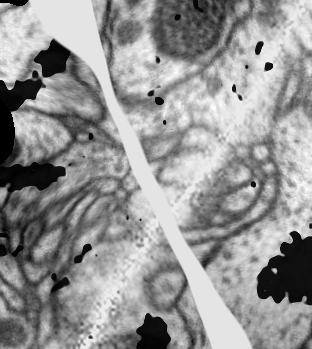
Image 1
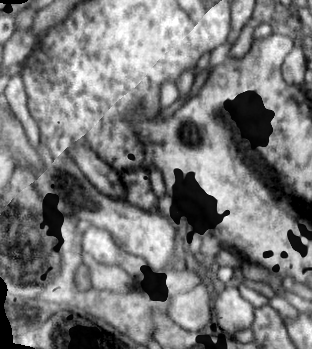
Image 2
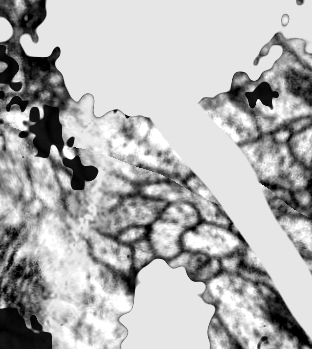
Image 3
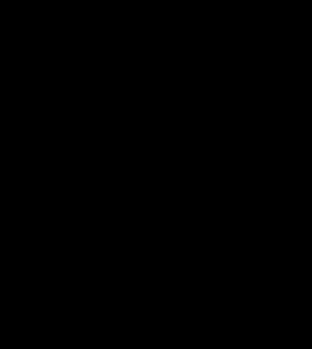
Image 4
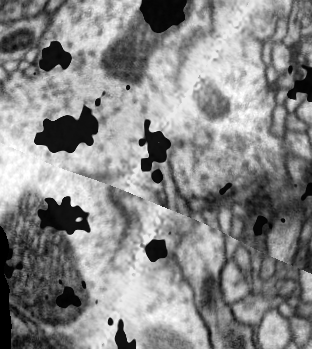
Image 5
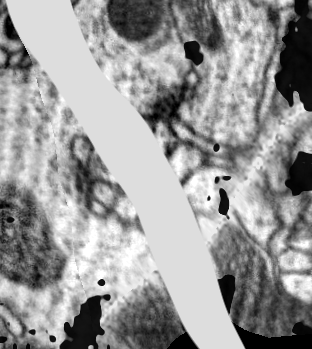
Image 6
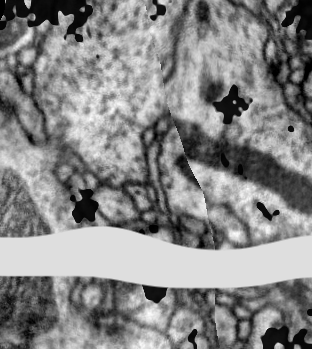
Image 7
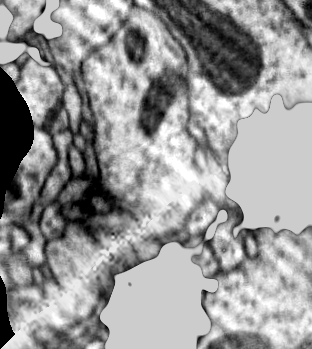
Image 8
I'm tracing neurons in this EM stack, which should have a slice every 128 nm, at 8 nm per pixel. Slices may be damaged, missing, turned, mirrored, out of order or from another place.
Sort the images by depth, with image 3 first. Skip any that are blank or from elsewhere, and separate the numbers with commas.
3, 1, 6, 8, 5, 7, 2

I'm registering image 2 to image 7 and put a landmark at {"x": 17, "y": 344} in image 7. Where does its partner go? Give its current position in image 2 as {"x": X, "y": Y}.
{"x": 27, "y": 302}

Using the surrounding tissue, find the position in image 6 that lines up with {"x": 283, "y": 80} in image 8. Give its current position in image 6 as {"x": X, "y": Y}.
{"x": 95, "y": 34}

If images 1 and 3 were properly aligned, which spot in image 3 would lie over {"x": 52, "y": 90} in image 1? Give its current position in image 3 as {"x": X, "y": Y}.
{"x": 296, "y": 89}

